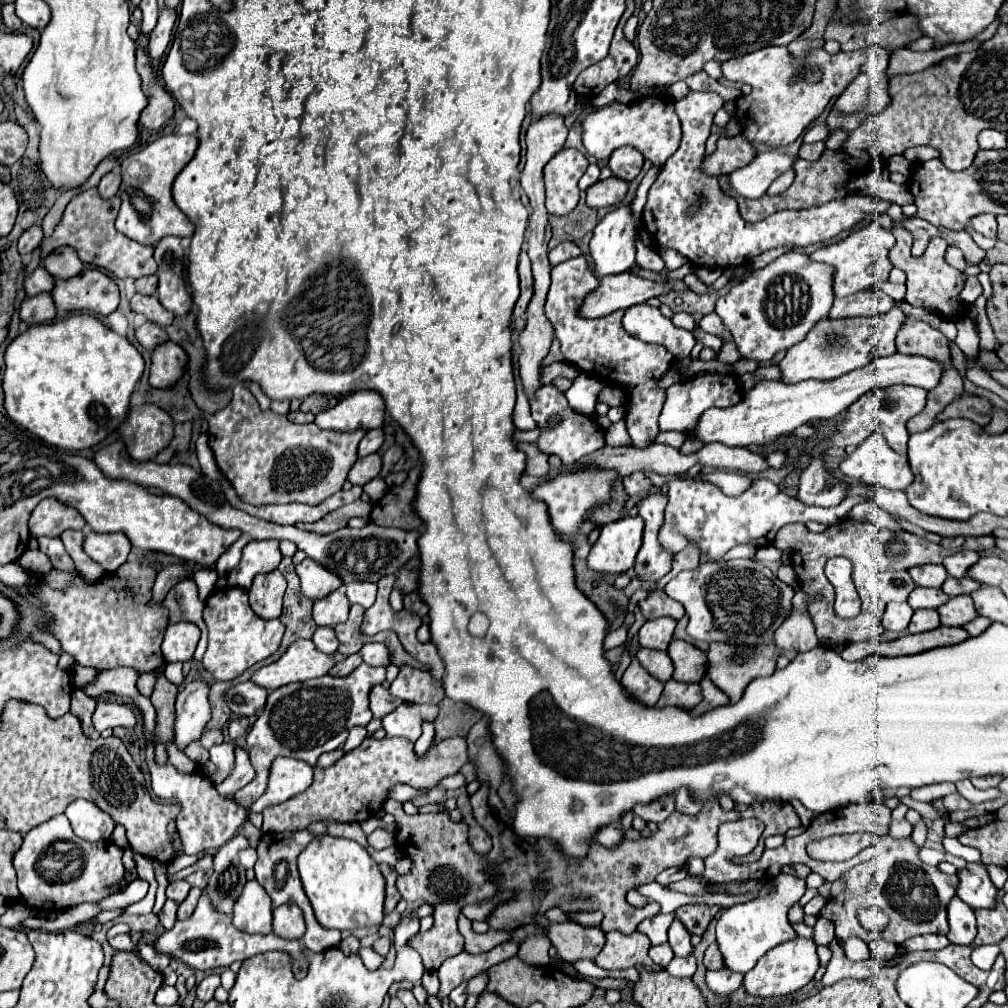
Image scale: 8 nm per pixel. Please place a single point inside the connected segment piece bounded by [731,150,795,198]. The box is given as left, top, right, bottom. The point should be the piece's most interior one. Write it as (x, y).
(752, 181)

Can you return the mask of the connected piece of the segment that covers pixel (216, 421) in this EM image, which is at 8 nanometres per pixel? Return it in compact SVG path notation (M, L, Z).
M241 382L233 386L231 402L209 418L209 438L211 438L209 446L215 454L217 466L221 474L237 490L239 498L247 504L289 504L289 502L319 504L323 502L325 498L341 490L351 466L357 460L357 446L365 434L367 430L353 430L353 432L321 430L315 424L295 424L287 420L287 416L275 414L273 410L263 412L255 396Z

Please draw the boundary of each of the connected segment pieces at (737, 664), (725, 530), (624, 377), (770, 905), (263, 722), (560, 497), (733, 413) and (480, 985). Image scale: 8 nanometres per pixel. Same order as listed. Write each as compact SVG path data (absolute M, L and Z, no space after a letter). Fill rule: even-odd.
M713 642L709 648L709 672L711 682L723 690L731 702L739 702L747 684L759 676L771 676L777 662L777 646L773 642L761 646L729 646L725 642Z
M673 480L667 484L669 488L669 504L665 508L665 524L659 532L659 542L671 550L683 550L691 540L699 544L701 554L707 554L711 560L721 560L731 548L739 544L771 544L775 534L785 524L793 522L823 522L837 524L847 518L849 510L869 498L853 498L847 496L843 504L833 508L817 508L805 506L801 500L783 494L771 480L755 480L753 486L741 496L725 496L717 486L701 480Z
M577 256L563 264L553 266L551 270L551 288L547 294L545 316L553 324L555 336L561 342L561 352L567 362L575 364L579 370L587 374L597 374L597 378L605 384L623 384L629 396L629 414L627 414L627 430L633 446L645 448L655 444L659 434L657 418L661 414L665 402L665 390L657 388L661 376L669 370L673 354L669 354L663 346L645 344L633 336L629 336L621 324L625 312L617 310L597 320L587 320L577 316L577 310L583 298L597 288L599 280L589 268L585 256Z
M778 874L771 880L771 884L775 888L773 894L731 906L723 910L717 922L717 944L723 954L725 966L733 972L749 972L765 952L797 936L787 920L787 912L805 894L805 880L789 874Z
M363 662L345 678L333 678L327 674L317 680L293 682L289 686L273 690L261 716L247 734L247 750L257 770L257 776L251 784L241 788L233 796L233 800L239 806L249 808L265 792L269 766L277 756L291 756L315 766L319 760L319 752L337 750L347 740L347 734L353 726L365 726L373 718L369 710L369 692L373 684L381 684L383 680L385 666L373 668Z
M589 468L589 470L577 470L577 472L571 472L571 474L559 474L557 478L551 478L549 482L537 486L533 490L531 496L537 496L537 500L545 502L547 504L547 512L549 512L549 520L553 524L553 528L561 534L571 534L575 536L573 544L577 546L575 550L575 558L587 558L589 554L589 544L587 544L587 536L579 534L579 526L583 524L583 516L585 512L595 506L597 502L605 502L609 500L611 496L611 482L619 478L615 472L611 470L595 470L595 468Z
M893 354L885 358L875 358L863 368L857 368L837 380L819 382L805 380L799 384L785 384L777 380L761 380L753 390L743 394L743 400L731 408L709 408L701 420L697 430L689 432L691 438L699 438L703 442L723 442L727 446L751 446L751 444L771 444L781 434L793 432L801 424L809 424L811 420L833 420L837 414L847 410L859 396L869 392L871 388L887 388L895 384L909 384L931 390L939 384L941 366L923 356L905 356Z
M503 942L483 954L461 952L457 956L445 960L443 966L437 970L439 982L441 982L437 1000L449 998L449 992L455 986L459 986L463 980L469 980L469 978L471 980L467 984L467 994L481 994L489 982L489 972L485 972L485 970L489 970L497 962L503 962L515 954L517 954L517 942Z

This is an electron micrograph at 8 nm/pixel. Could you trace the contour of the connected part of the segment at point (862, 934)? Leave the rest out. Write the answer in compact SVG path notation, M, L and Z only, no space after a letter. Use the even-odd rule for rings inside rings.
M885 836L879 840L879 854L855 866L853 870L845 872L841 878L845 882L845 888L839 896L831 898L817 918L825 918L835 926L835 936L839 940L847 940L849 936L859 936L865 942L875 940L877 936L885 938L893 944L903 944L905 940L919 936L919 934L947 934L947 904L955 896L957 888L957 876L947 876L939 868L929 866L919 860L919 846L911 838L895 840L891 836ZM863 906L875 906L881 908L889 918L889 928L883 934L869 932L861 928L855 912Z

